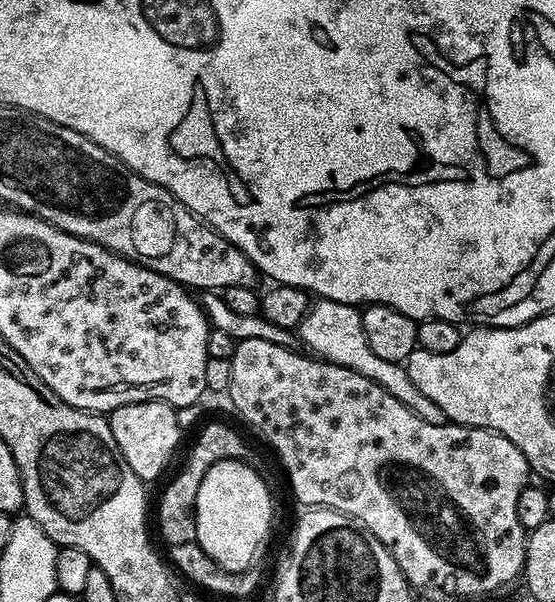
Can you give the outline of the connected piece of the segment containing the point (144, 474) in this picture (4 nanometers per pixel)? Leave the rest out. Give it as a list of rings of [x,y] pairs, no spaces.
[[[134,402],[130,406],[119,406],[107,415],[117,455],[145,484],[151,484],[167,468],[180,442],[180,422],[176,414],[166,402]]]

